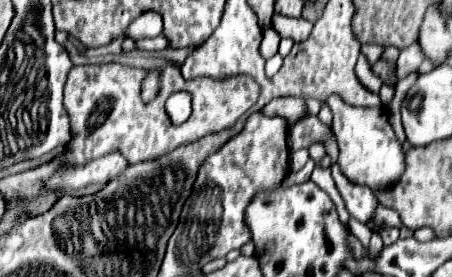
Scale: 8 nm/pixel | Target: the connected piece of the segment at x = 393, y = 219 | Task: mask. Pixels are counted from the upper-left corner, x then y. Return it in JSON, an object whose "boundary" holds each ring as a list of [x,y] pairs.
{"boundary":[[[378,206],[376,210],[376,216],[374,216],[374,224],[382,224],[382,226],[396,226],[396,228],[402,228],[402,220],[398,216],[398,212],[390,210],[390,208],[382,208]]]}

